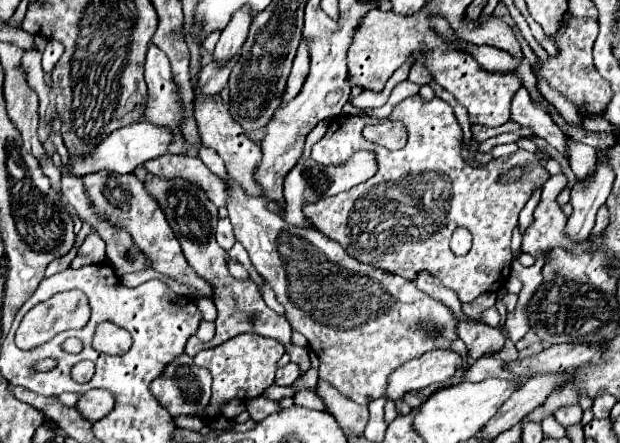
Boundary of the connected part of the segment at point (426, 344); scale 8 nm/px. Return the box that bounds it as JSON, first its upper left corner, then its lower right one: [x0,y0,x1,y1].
[198,145,458,405]

